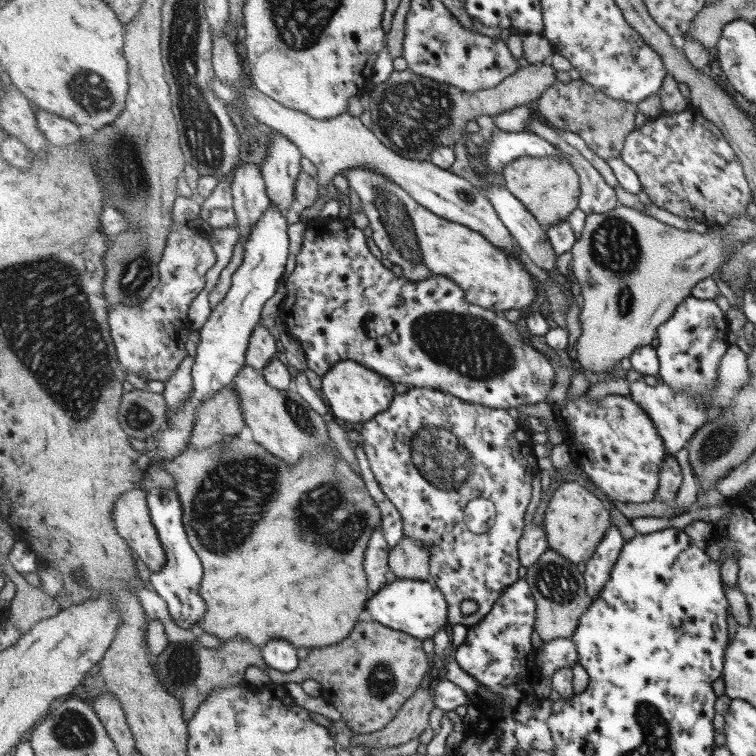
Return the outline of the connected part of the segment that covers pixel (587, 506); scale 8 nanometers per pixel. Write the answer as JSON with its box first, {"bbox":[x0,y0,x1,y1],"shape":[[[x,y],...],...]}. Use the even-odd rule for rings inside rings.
{"bbox":[544,482,611,562],"shape":[[[563,482],[552,494],[544,512],[545,532],[551,549],[556,550],[573,562],[587,562],[597,552],[599,543],[611,530],[611,516],[605,504],[578,484]]]}

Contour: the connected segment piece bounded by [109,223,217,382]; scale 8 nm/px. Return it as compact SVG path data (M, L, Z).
M174 223L167 249L160 263L160 282L151 297L141 306L109 306L110 327L118 360L122 367L145 381L166 382L173 377L183 360L188 356L187 340L192 332L189 320L191 302L203 292L207 278L205 274L217 264L215 250L207 235Z

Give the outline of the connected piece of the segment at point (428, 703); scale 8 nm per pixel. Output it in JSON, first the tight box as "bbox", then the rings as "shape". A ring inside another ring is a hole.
{"bbox":[353,686,437,748],"shape":[[[432,686],[420,688],[405,702],[387,728],[379,734],[371,734],[367,740],[363,736],[355,736],[353,742],[368,748],[389,748],[419,739],[430,726],[431,712],[437,708],[434,696]]]}

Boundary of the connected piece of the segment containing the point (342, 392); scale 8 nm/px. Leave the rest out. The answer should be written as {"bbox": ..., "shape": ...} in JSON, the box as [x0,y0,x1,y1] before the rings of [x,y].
{"bbox":[321,361,396,426],"shape":[[[342,361],[321,377],[321,391],[329,404],[330,415],[346,421],[349,425],[359,426],[371,420],[391,406],[396,397],[395,382],[369,367],[354,361]]]}

